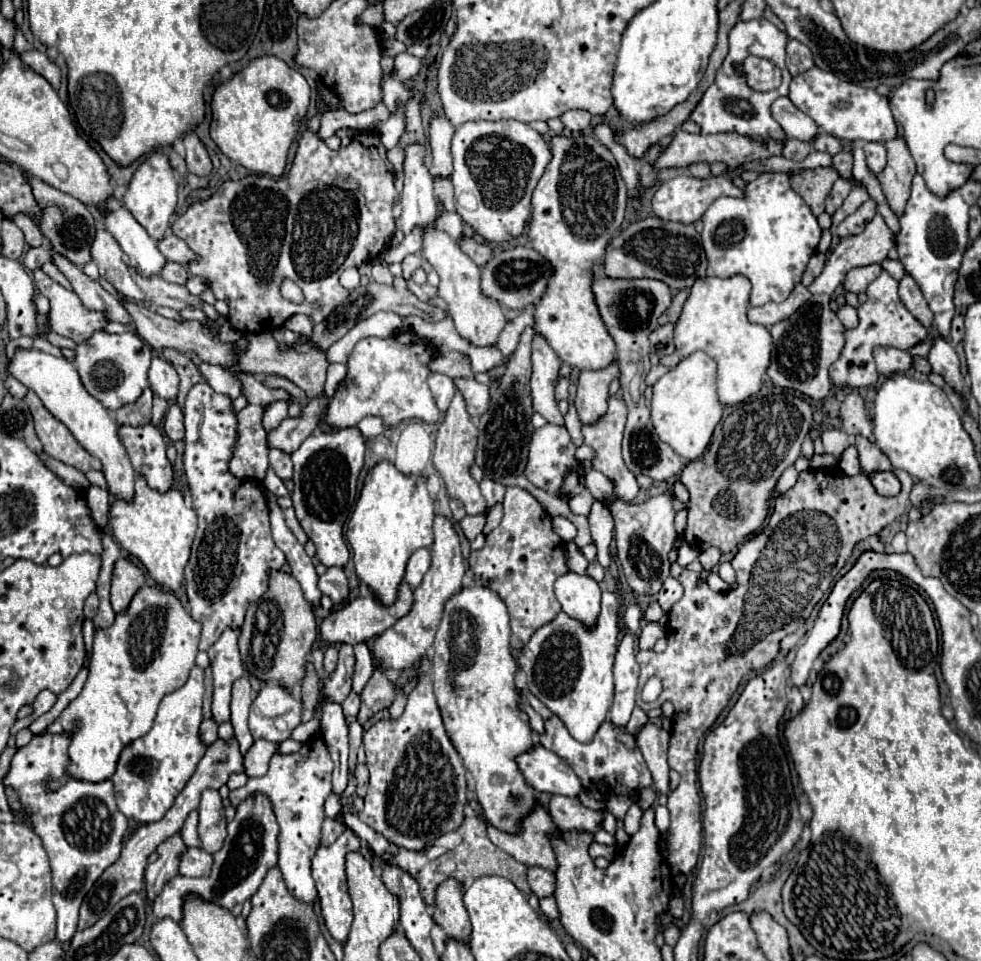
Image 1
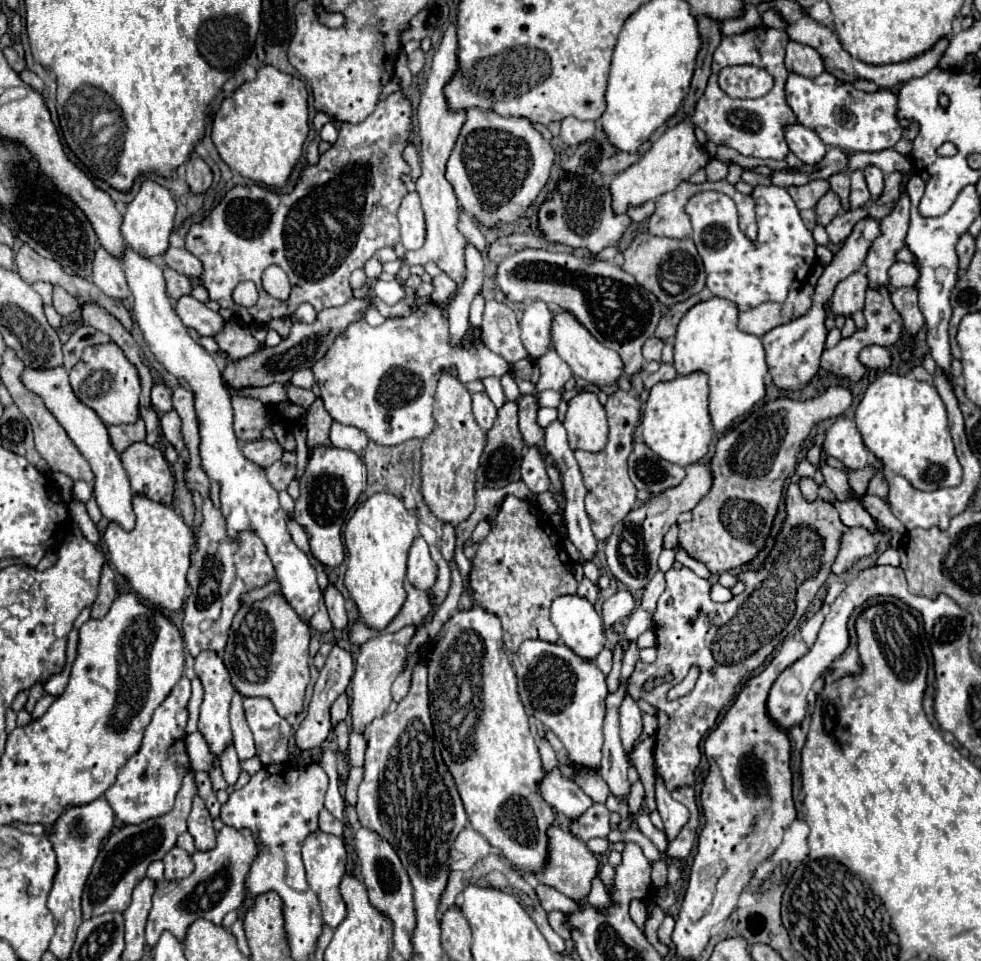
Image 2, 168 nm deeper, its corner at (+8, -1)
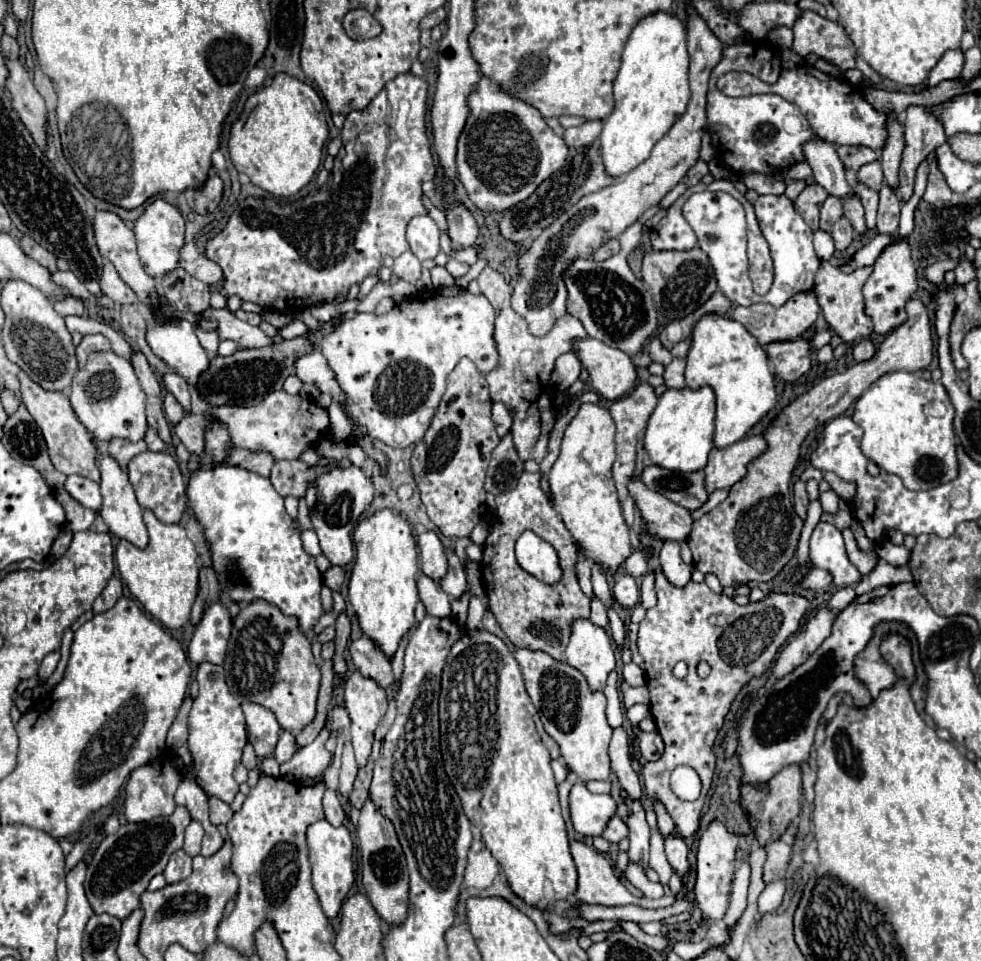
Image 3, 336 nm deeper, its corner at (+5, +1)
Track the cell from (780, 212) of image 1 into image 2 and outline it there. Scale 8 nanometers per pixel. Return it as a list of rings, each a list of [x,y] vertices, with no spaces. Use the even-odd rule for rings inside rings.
[[[755,186],[753,188],[753,200],[757,210],[757,240],[749,240],[737,224],[737,208],[733,200],[721,192],[701,192],[693,196],[687,204],[687,214],[691,216],[693,224],[693,242],[697,246],[697,252],[703,260],[705,274],[707,274],[707,288],[721,298],[727,298],[739,306],[739,310],[751,310],[757,304],[763,302],[781,302],[789,294],[791,284],[805,284],[807,276],[815,264],[815,240],[811,232],[805,228],[797,206],[793,204],[793,198],[785,188],[777,186]]]

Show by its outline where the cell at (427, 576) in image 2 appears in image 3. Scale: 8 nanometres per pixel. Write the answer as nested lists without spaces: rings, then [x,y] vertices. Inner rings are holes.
[[[430,530],[422,532],[418,536],[418,546],[422,554],[422,572],[432,580],[440,580],[448,570],[448,558],[438,534]]]

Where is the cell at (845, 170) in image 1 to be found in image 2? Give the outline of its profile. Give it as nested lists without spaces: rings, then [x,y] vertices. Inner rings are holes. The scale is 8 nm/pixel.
[[[837,172],[837,176],[829,178],[831,190],[841,198],[845,210],[849,210],[849,172]]]

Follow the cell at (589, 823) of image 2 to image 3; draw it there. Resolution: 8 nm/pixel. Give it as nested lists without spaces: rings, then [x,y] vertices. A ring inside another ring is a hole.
[[[614,816],[612,820],[610,820],[610,824],[608,824],[608,828],[604,830],[604,834],[602,834],[608,842],[612,842],[612,844],[618,844],[622,838],[626,838],[628,836],[628,826],[626,826],[626,822],[622,820],[622,818],[618,818],[618,816]]]

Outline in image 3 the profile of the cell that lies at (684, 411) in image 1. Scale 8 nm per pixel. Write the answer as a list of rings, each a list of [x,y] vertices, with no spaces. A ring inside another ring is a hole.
[[[704,386],[700,390],[666,390],[654,414],[648,420],[644,448],[650,460],[666,470],[676,472],[696,472],[702,470],[708,462],[708,454],[714,448],[714,418],[716,418],[716,398],[712,388]]]

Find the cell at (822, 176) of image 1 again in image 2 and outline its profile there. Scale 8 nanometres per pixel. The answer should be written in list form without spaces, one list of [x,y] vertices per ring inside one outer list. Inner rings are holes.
[[[811,180],[809,184],[803,184],[803,186],[793,186],[793,188],[787,188],[787,192],[791,194],[791,198],[795,200],[799,212],[801,212],[801,218],[805,222],[805,226],[809,230],[815,228],[815,206],[819,202],[819,198],[829,190],[829,182],[827,180]]]

